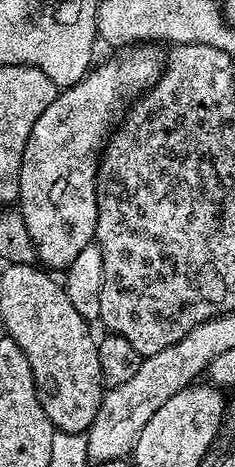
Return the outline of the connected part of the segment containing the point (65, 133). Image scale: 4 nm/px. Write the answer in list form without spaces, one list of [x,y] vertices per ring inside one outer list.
[[[156,45],[126,46],[101,67],[93,66],[82,81],[63,88],[55,101],[46,105],[42,117],[34,121],[34,129],[30,129],[30,137],[22,153],[18,210],[26,221],[26,229],[30,229],[30,241],[34,241],[37,260],[53,272],[60,273],[67,269],[74,257],[78,257],[78,253],[82,253],[82,249],[86,249],[86,245],[95,240],[98,221],[96,168],[104,144],[108,142],[110,132],[117,126],[118,120],[125,114],[130,101],[143,95],[160,80],[160,72],[166,63],[159,49]]]

